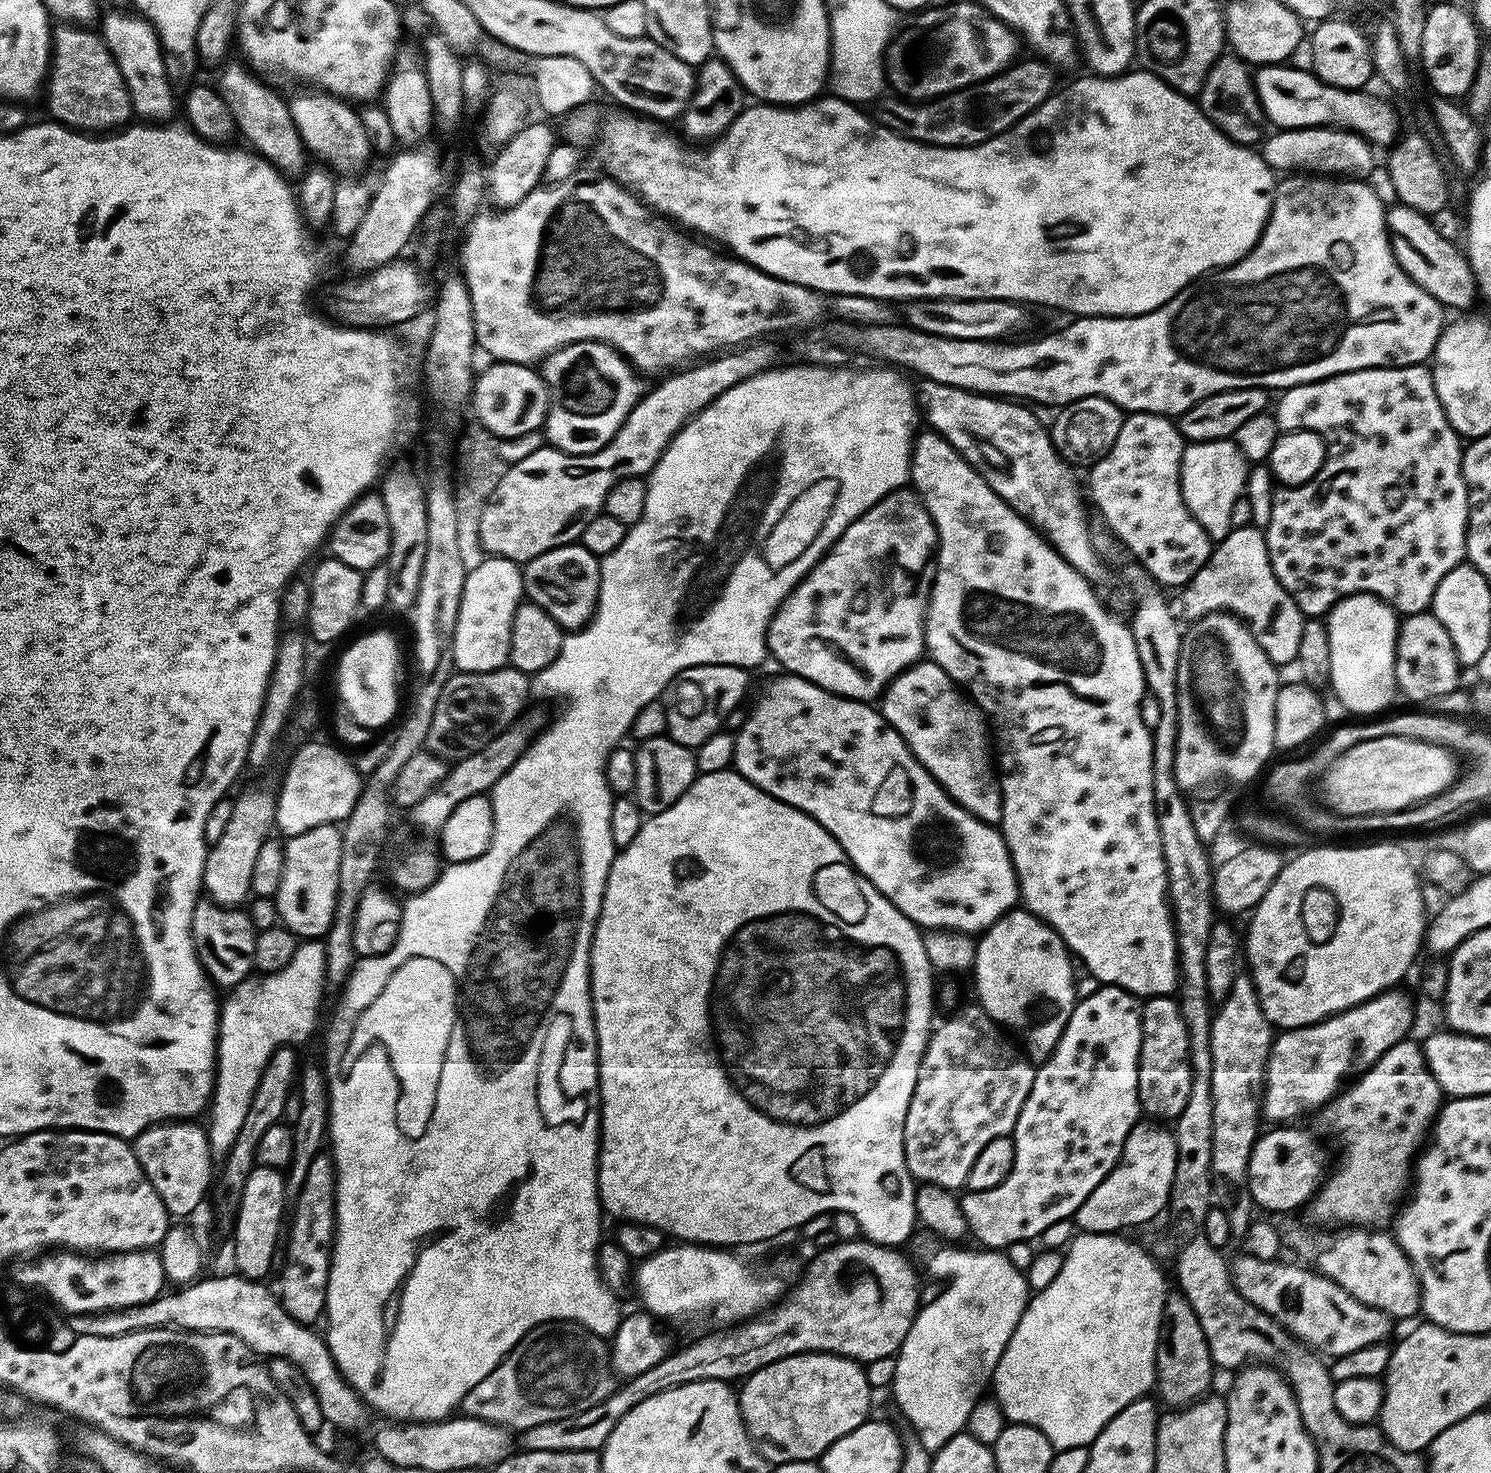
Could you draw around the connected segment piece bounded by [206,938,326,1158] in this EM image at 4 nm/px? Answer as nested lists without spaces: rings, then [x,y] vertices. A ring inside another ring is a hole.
[[[308,938],[297,943],[294,958],[290,958],[282,970],[253,974],[227,993],[228,1001],[220,1004],[220,1031],[216,1033],[216,1085],[212,1087],[212,1099],[206,1112],[206,1116],[212,1119],[206,1124],[206,1131],[213,1157],[227,1156],[234,1140],[238,1138],[243,1119],[250,1110],[251,1099],[258,1090],[259,1079],[271,1055],[278,1048],[300,1046],[303,1040],[311,1038],[312,1031],[316,1028],[316,1015],[320,1012],[324,988],[326,989],[324,945],[319,939]]]

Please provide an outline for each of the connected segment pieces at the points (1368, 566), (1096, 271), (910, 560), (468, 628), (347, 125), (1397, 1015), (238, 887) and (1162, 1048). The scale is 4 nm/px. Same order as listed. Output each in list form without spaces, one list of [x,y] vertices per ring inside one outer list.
[[[1411,364],[1405,368],[1363,368],[1353,372],[1343,372],[1314,383],[1299,384],[1285,389],[1279,396],[1274,415],[1276,424],[1283,431],[1295,431],[1308,428],[1316,432],[1327,446],[1327,456],[1322,470],[1297,488],[1277,487],[1272,493],[1274,510],[1270,510],[1270,522],[1264,532],[1268,543],[1268,561],[1278,578],[1278,582],[1298,602],[1300,611],[1308,618],[1327,617],[1328,611],[1343,598],[1359,592],[1372,592],[1382,598],[1397,613],[1412,616],[1416,612],[1429,611],[1434,590],[1438,590],[1438,582],[1450,574],[1450,570],[1465,563],[1468,547],[1468,487],[1460,469],[1462,449],[1459,446],[1460,436],[1452,428],[1452,423],[1446,418],[1442,402],[1436,393],[1431,367],[1424,364]]]
[[[1129,70],[1123,72],[1121,76],[1087,75],[1070,81],[1065,88],[1063,85],[1059,90],[1053,92],[1046,102],[1042,102],[1042,106],[1038,106],[1030,114],[1026,114],[1026,118],[1022,118],[1002,134],[998,134],[981,144],[974,145],[973,148],[939,148],[936,144],[923,144],[917,140],[911,140],[894,130],[890,130],[886,126],[882,126],[873,117],[871,120],[862,109],[855,108],[850,101],[839,100],[836,96],[824,94],[815,100],[808,101],[807,104],[799,106],[777,106],[763,102],[749,103],[740,109],[740,113],[734,118],[732,125],[721,136],[717,136],[715,140],[711,141],[710,146],[705,147],[708,148],[705,152],[695,152],[692,148],[684,148],[685,141],[679,135],[676,137],[671,136],[668,132],[656,132],[658,124],[654,119],[633,114],[628,110],[616,110],[618,112],[610,113],[600,124],[600,145],[596,148],[596,156],[600,159],[601,165],[599,164],[599,167],[608,176],[615,180],[620,187],[635,193],[653,212],[675,222],[681,229],[687,230],[689,233],[699,234],[701,237],[709,236],[709,238],[704,237],[709,241],[717,240],[717,242],[712,241],[717,245],[728,243],[727,251],[735,256],[736,259],[745,260],[747,264],[752,264],[758,270],[762,270],[774,278],[785,280],[798,286],[813,288],[815,292],[821,294],[831,294],[832,296],[837,296],[838,294],[858,294],[866,298],[878,298],[885,302],[897,302],[896,300],[900,300],[899,302],[910,300],[1014,300],[1025,306],[1041,304],[1044,308],[1057,308],[1060,312],[1069,312],[1069,317],[1072,318],[1082,316],[1141,316],[1142,314],[1150,314],[1150,310],[1158,310],[1158,306],[1170,302],[1170,298],[1174,298],[1174,294],[1178,294],[1186,285],[1193,284],[1195,280],[1200,279],[1202,276],[1207,276],[1209,272],[1214,272],[1217,268],[1229,268],[1231,264],[1241,260],[1255,246],[1262,234],[1262,230],[1266,226],[1266,222],[1270,218],[1272,199],[1276,193],[1278,176],[1274,169],[1264,161],[1263,155],[1259,151],[1243,144],[1235,144],[1225,132],[1218,130],[1214,126],[1214,122],[1210,122],[1206,118],[1206,114],[1200,109],[1199,103],[1193,97],[1183,96],[1180,92],[1175,92],[1171,86],[1166,82],[1162,82],[1162,78],[1158,78],[1153,72]]]
[[[905,486],[882,498],[873,508],[866,510],[866,514],[862,514],[853,524],[846,526],[846,530],[833,542],[831,550],[806,573],[804,581],[782,602],[782,606],[768,624],[768,651],[771,659],[776,659],[784,667],[781,669],[785,673],[806,678],[822,686],[822,690],[827,692],[865,702],[875,701],[875,696],[876,699],[883,697],[889,682],[907,668],[911,668],[913,664],[921,663],[925,655],[924,618],[928,614],[928,596],[932,593],[932,579],[936,576],[936,545],[936,527],[915,490]]]
[[[488,556],[480,566],[467,571],[465,588],[462,590],[458,618],[452,635],[452,663],[461,672],[485,672],[502,668],[508,664],[510,650],[510,630],[514,614],[525,599],[524,576],[521,565],[501,556]]]
[[[304,91],[308,92],[300,92],[288,100],[288,109],[294,118],[294,126],[298,126],[305,149],[309,153],[317,152],[322,158],[320,160],[336,174],[356,174],[352,172],[366,167],[368,159],[374,156],[374,149],[366,134],[366,126],[362,126],[359,111],[349,101],[332,96],[329,92]]]
[[[1389,990],[1378,994],[1350,1010],[1311,1024],[1308,1028],[1289,1028],[1281,1031],[1273,1039],[1268,1055],[1268,1069],[1264,1075],[1263,1119],[1272,1120],[1268,1122],[1292,1122],[1295,1121],[1292,1120],[1295,1116],[1300,1116],[1303,1112],[1315,1113],[1341,1091],[1340,1080],[1347,1081],[1353,1073],[1365,1072],[1374,1062],[1378,1062],[1378,1058],[1382,1058],[1382,1054],[1386,1054],[1386,1050],[1390,1050],[1390,1046],[1402,1042],[1411,1033],[1408,1031],[1412,1028],[1416,1008],[1412,1005],[1411,998],[1400,991]]]
[[[248,788],[240,797],[232,800],[230,823],[222,833],[222,838],[207,849],[204,858],[203,891],[207,899],[224,908],[235,908],[243,905],[252,896],[250,877],[254,871],[254,862],[262,842],[272,835],[272,827],[278,820],[278,804],[276,796],[268,788]]]
[[[1149,996],[1143,1001],[1142,1046],[1138,1058],[1140,1111],[1156,1122],[1172,1122],[1186,1110],[1192,1085],[1190,1034],[1179,1003],[1172,996]]]

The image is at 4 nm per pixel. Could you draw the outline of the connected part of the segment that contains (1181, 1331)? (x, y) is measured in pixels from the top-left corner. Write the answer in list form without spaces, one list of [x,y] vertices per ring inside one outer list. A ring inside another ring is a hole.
[[[1179,1294],[1165,1295],[1164,1318],[1156,1347],[1154,1392],[1159,1403],[1169,1404],[1169,1409],[1179,1410],[1204,1399],[1211,1389],[1208,1387],[1212,1384],[1212,1372],[1214,1365],[1210,1358],[1210,1346],[1206,1346],[1206,1334],[1202,1334],[1202,1325],[1198,1323],[1194,1310],[1190,1310],[1190,1302],[1186,1302],[1186,1298]]]

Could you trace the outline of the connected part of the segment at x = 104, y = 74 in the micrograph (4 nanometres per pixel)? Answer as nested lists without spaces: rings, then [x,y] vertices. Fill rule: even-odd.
[[[64,22],[59,27],[52,34],[50,71],[46,77],[48,112],[52,115],[49,117],[66,128],[89,134],[107,134],[125,127],[134,116],[130,94],[103,39],[84,26]]]

